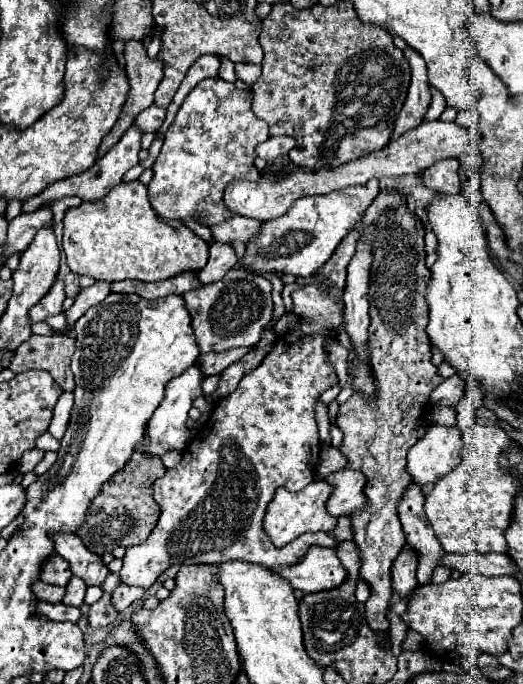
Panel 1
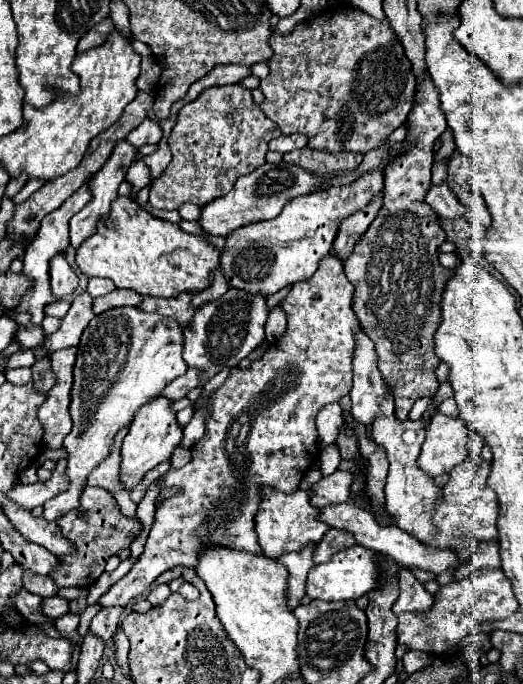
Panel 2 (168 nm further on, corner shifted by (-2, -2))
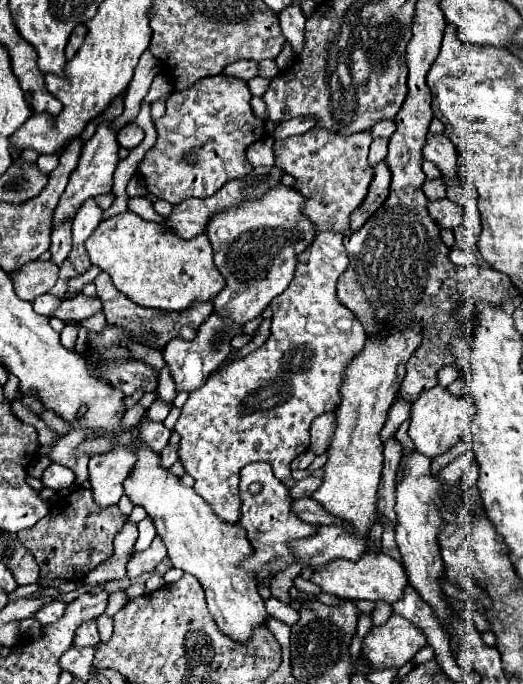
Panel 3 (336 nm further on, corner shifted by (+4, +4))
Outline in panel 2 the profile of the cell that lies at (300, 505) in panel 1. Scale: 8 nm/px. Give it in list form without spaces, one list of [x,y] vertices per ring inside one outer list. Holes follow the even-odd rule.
[[[261,487],[261,503],[255,515],[255,531],[257,531],[257,539],[263,555],[277,559],[281,553],[301,551],[305,545],[321,541],[323,535],[329,531],[329,527],[323,525],[317,519],[317,515],[319,515],[319,509],[311,505],[309,491],[295,491],[287,495],[277,489]]]

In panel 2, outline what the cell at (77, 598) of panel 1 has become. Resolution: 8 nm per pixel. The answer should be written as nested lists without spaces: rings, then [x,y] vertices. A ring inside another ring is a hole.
[[[61,597],[43,599],[43,613],[47,613],[47,617],[51,617],[51,619],[57,619],[57,617],[69,613],[69,601],[61,599]]]

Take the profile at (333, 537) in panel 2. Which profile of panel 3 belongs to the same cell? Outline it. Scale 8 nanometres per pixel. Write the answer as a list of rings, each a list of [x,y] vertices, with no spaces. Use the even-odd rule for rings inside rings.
[[[295,561],[287,569],[278,572],[270,582],[270,591],[273,597],[277,597],[283,603],[291,604],[289,589],[293,586],[295,577],[300,575],[303,569],[301,561]]]

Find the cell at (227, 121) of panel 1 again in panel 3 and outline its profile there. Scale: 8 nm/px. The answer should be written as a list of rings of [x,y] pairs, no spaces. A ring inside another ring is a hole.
[[[215,75],[199,79],[191,89],[173,91],[165,103],[165,115],[155,121],[157,143],[147,151],[145,159],[139,163],[139,173],[145,179],[147,191],[163,201],[181,203],[189,197],[209,197],[217,193],[227,181],[247,175],[253,167],[247,161],[247,147],[265,137],[265,119],[257,117],[251,107],[251,91],[245,81]]]

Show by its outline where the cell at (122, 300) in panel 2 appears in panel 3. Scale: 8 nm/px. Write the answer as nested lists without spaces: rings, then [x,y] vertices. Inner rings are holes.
[[[79,293],[73,299],[65,299],[61,307],[53,313],[53,317],[59,317],[63,321],[83,321],[99,311],[101,311],[99,297],[85,297],[83,293]]]

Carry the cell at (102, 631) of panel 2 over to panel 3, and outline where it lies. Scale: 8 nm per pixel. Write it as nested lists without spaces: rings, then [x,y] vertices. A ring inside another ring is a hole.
[[[89,619],[85,623],[79,625],[79,629],[75,631],[75,641],[73,645],[77,647],[91,647],[99,643],[99,629],[97,629],[97,619]]]

